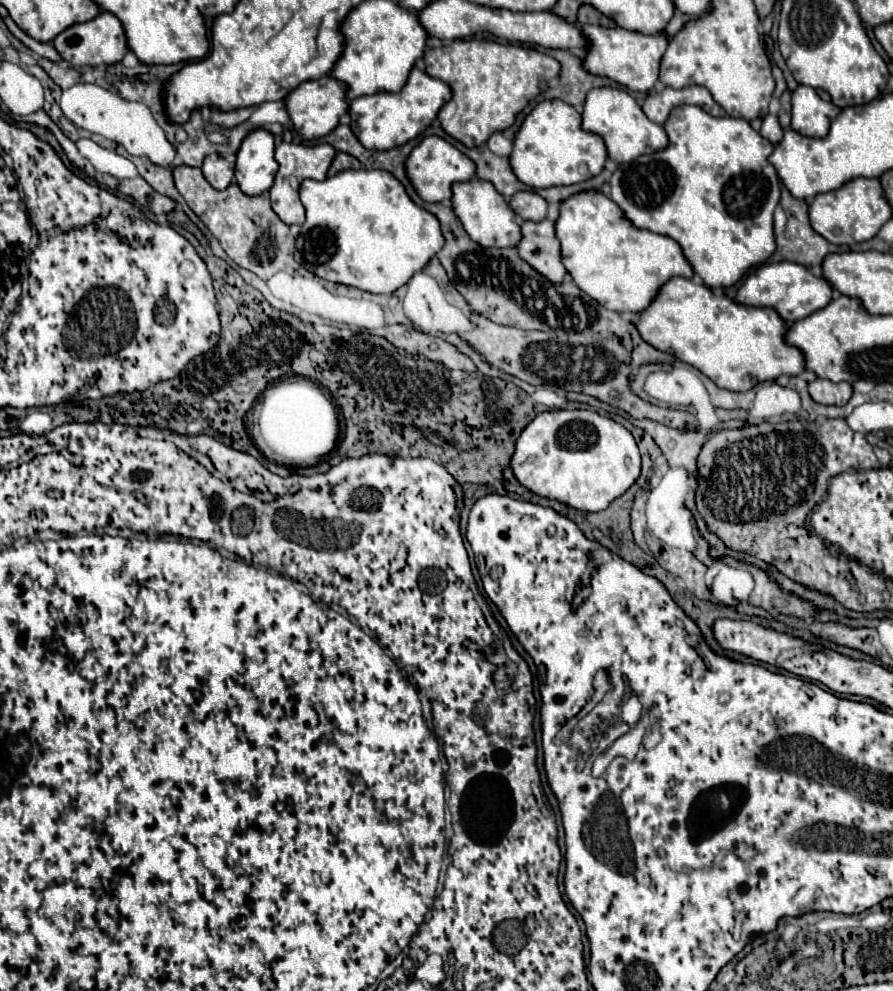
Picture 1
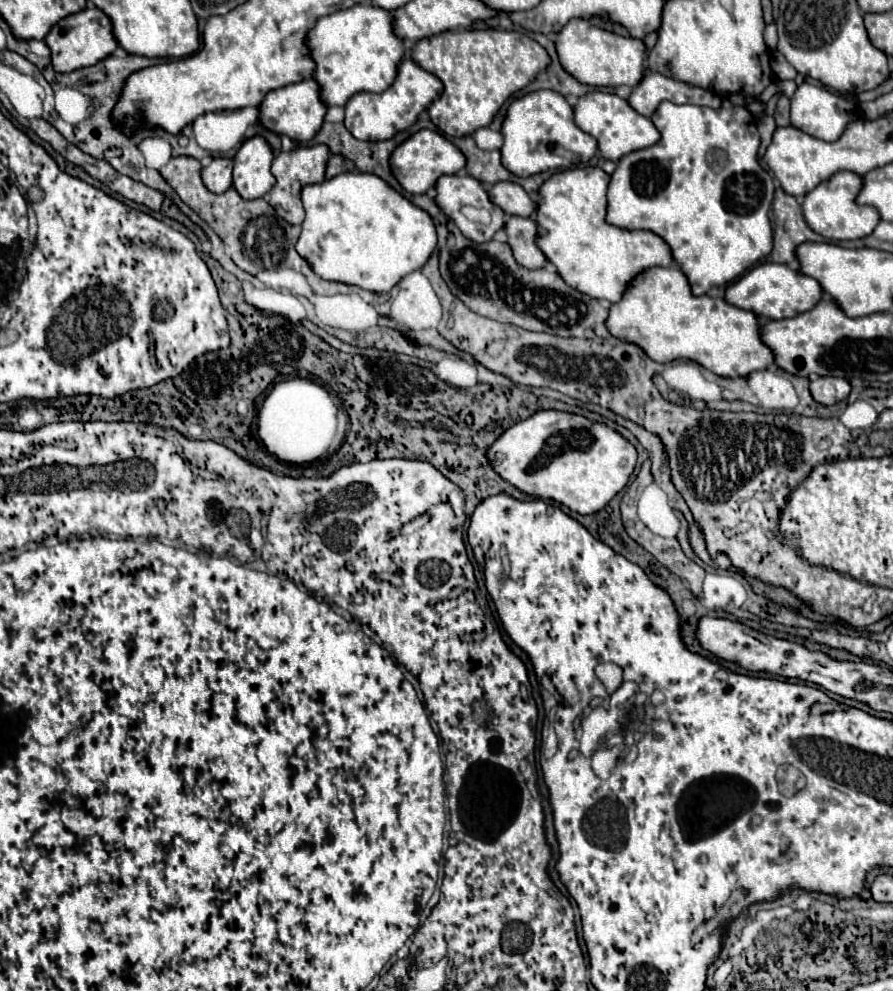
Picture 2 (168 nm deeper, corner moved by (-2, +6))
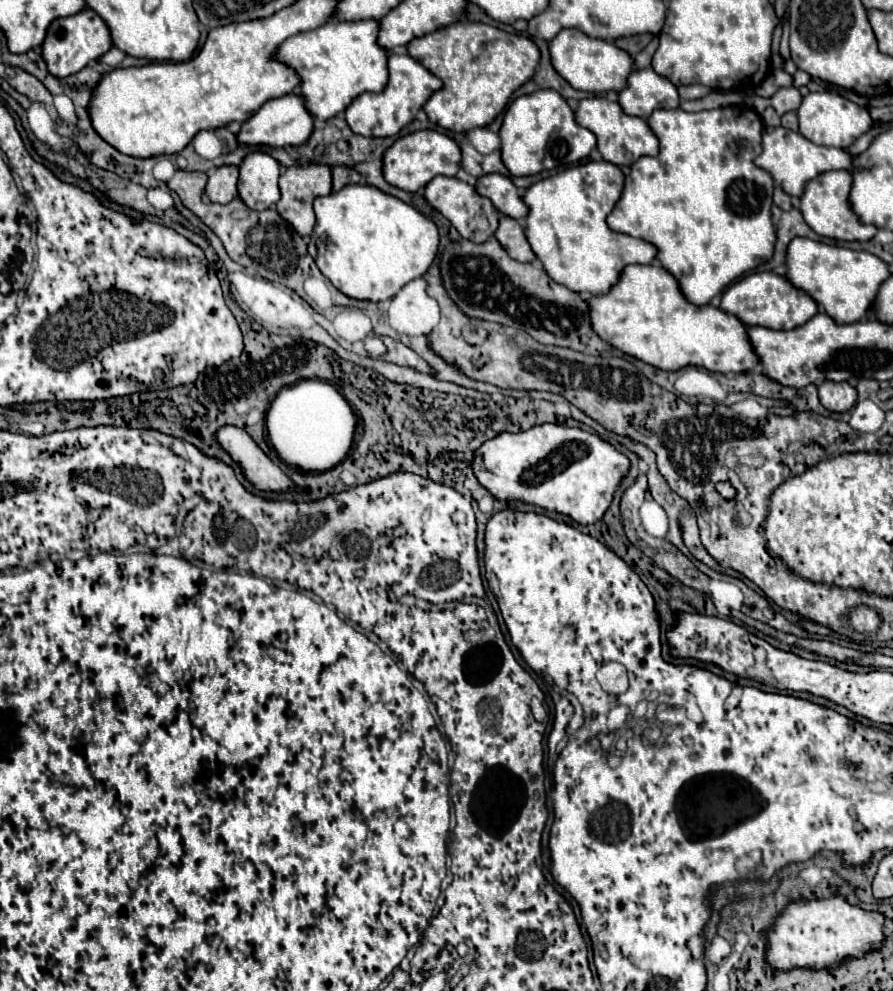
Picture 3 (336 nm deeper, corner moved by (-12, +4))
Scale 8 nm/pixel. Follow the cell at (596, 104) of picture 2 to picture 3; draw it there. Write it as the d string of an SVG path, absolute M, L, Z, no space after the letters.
M586 98L580 102L576 110L576 122L598 138L598 150L604 156L606 162L612 162L616 166L630 166L642 156L656 156L658 152L658 140L652 128L648 128L648 122L638 116L628 116L622 112L618 102L610 102L606 98Z

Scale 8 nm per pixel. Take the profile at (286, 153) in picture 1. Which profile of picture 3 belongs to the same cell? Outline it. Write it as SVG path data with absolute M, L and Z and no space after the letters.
M308 164L308 166L290 166L286 168L282 174L280 174L280 192L282 192L282 198L278 200L276 208L278 208L278 214L288 220L294 230L300 234L300 236L308 236L314 228L314 212L312 212L312 202L316 196L326 196L332 192L332 172L330 172L330 166L326 164Z

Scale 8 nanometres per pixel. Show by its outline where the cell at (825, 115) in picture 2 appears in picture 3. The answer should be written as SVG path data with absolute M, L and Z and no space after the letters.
M810 92L806 98L802 98L802 104L798 108L798 120L802 136L812 140L814 144L836 148L852 146L874 124L866 108L856 106L852 100L834 92Z

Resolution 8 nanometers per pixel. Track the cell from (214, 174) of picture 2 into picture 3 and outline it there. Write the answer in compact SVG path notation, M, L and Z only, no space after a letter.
M220 166L208 174L206 196L212 202L228 204L238 196L238 166Z

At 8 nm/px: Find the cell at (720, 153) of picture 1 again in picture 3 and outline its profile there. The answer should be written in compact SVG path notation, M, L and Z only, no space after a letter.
M730 106L730 108L718 108L718 110L702 110L702 112L684 112L682 108L676 110L666 110L660 108L656 112L652 112L652 116L648 118L648 126L656 132L658 140L660 140L660 154L658 156L646 156L640 158L638 162L634 162L630 166L630 174L626 176L624 182L624 190L622 196L618 200L618 204L614 206L614 210L608 216L608 226L614 232L622 232L622 234L630 234L642 240L648 240L652 244L656 244L658 248L658 260L662 262L662 266L676 276L676 280L680 282L680 288L684 292L684 296L692 302L692 304L708 304L716 294L720 294L730 282L734 282L736 278L740 278L742 274L746 274L748 270L754 270L756 266L760 266L762 262L768 262L774 254L774 244L776 244L776 230L772 224L772 194L774 194L774 180L772 176L758 168L754 164L754 158L762 152L762 118L758 116L758 112L752 106Z

